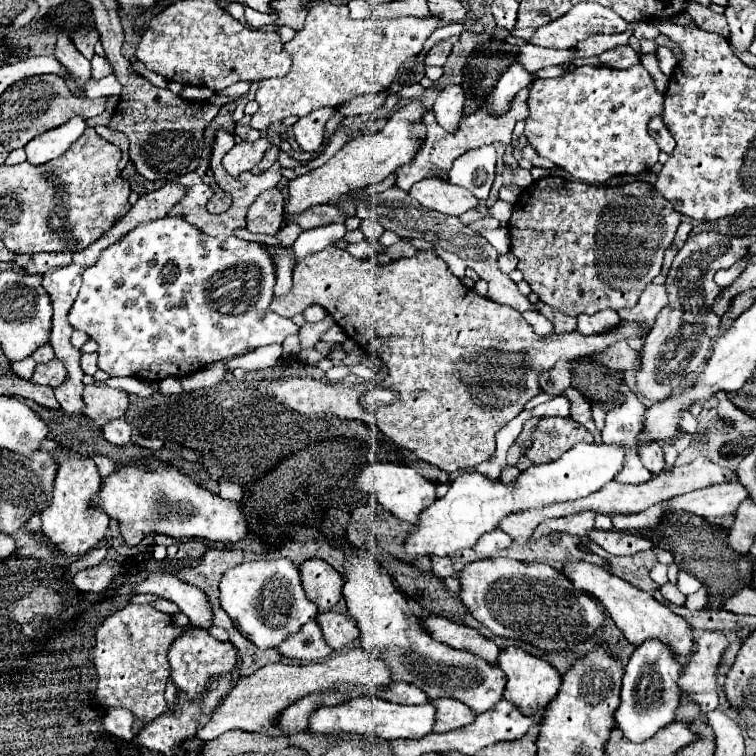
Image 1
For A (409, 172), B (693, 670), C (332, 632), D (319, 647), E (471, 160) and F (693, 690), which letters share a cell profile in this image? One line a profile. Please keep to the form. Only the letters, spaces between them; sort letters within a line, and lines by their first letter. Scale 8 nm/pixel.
A
B F
C
D
E

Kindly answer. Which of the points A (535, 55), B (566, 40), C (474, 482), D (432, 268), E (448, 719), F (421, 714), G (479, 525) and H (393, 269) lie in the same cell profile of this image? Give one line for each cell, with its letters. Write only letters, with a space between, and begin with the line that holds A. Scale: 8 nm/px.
A
B
C G
D H
E
F

